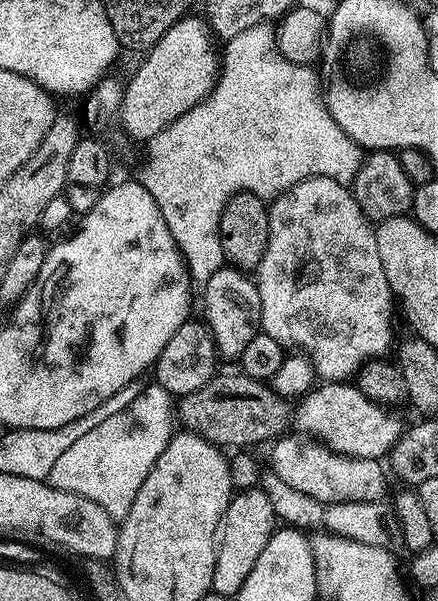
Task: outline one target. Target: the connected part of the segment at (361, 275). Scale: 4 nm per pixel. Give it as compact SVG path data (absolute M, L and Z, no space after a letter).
M308 177L271 202L266 251L254 273L262 303L260 329L270 339L278 339L280 345L296 345L292 347L311 358L321 380L353 378L364 362L387 354L384 352L392 341L394 296L378 257L375 233L343 181Z

